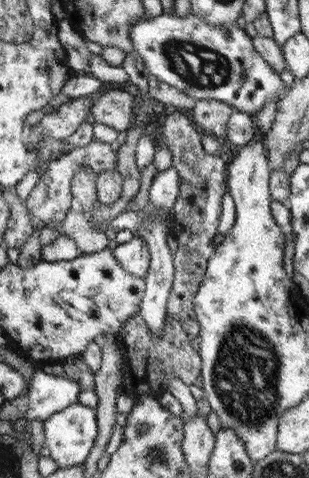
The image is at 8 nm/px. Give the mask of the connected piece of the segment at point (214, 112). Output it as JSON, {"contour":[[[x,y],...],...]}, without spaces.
{"contour":[[[201,99],[195,101],[190,112],[192,119],[199,122],[199,127],[203,128],[205,133],[221,139],[227,133],[227,124],[234,110],[229,103],[215,99]]]}

